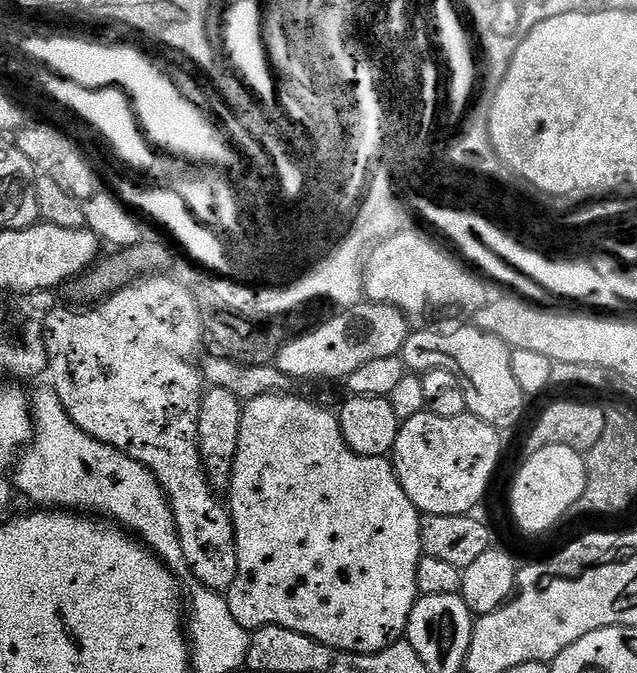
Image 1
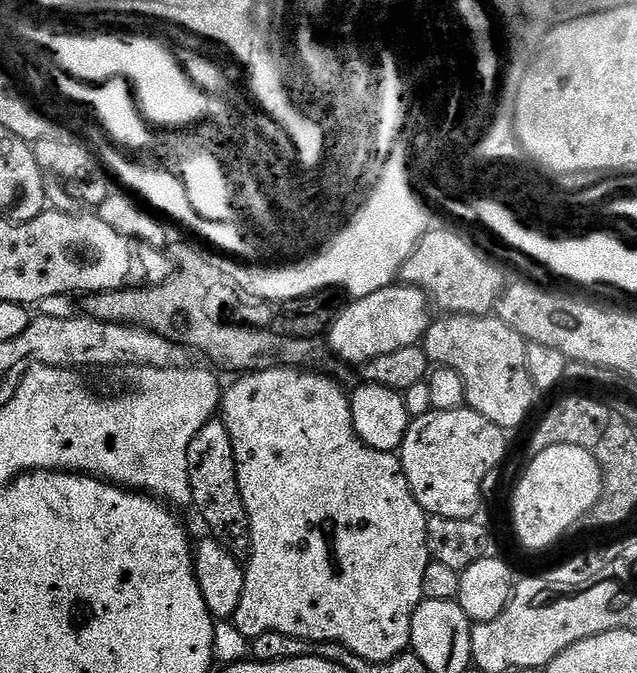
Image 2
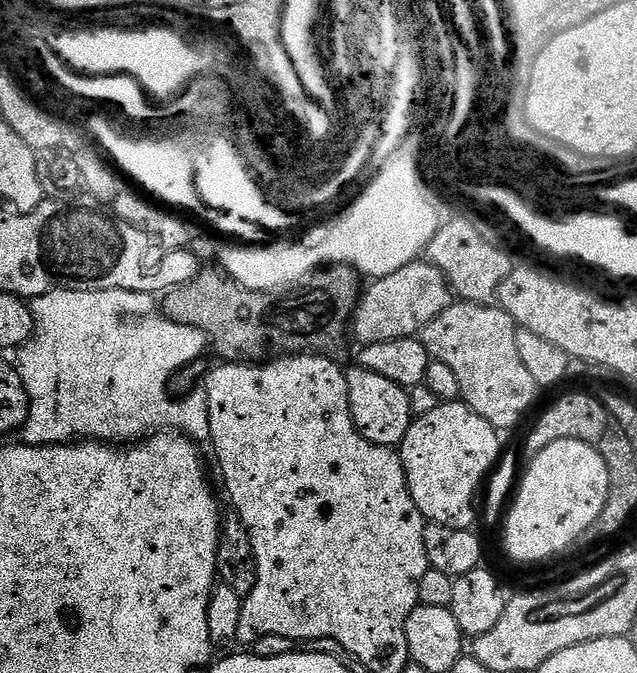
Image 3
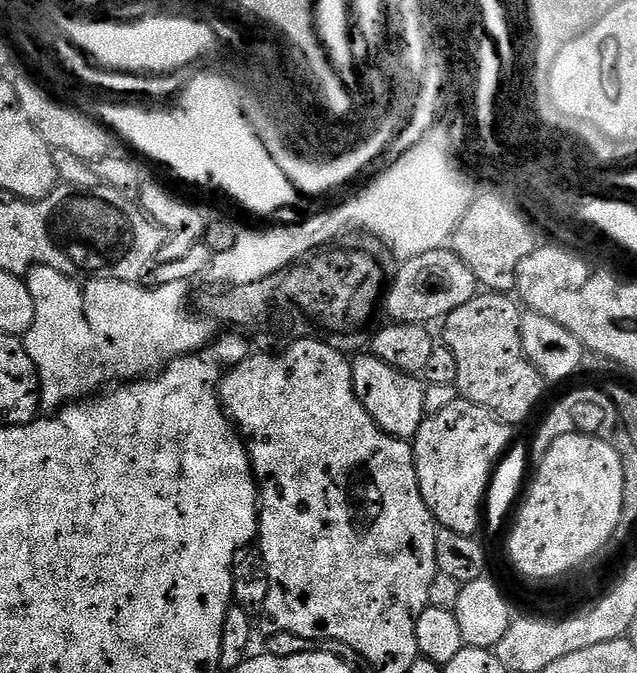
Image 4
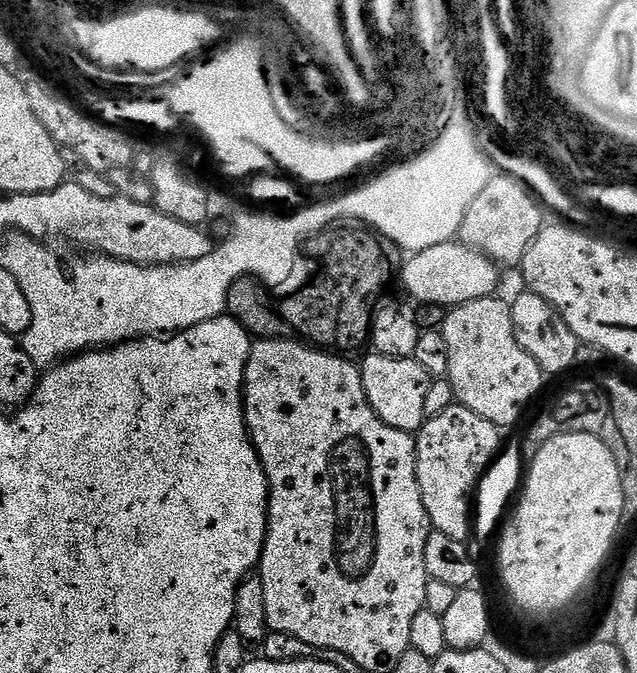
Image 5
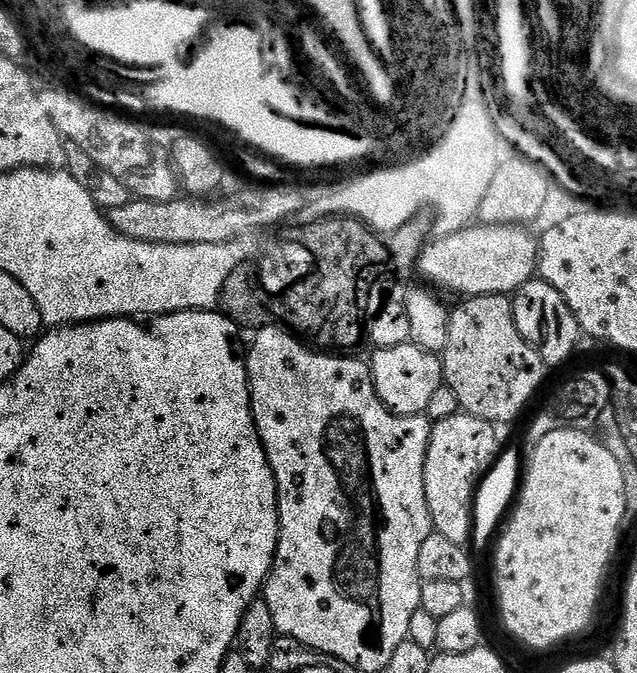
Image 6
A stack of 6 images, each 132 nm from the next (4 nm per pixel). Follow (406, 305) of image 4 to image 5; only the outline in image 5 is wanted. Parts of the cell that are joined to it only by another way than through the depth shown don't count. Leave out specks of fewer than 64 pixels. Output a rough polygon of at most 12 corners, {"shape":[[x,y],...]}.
{"shape":[[463,242],[409,255],[402,284],[424,304],[493,295],[496,261]]}

